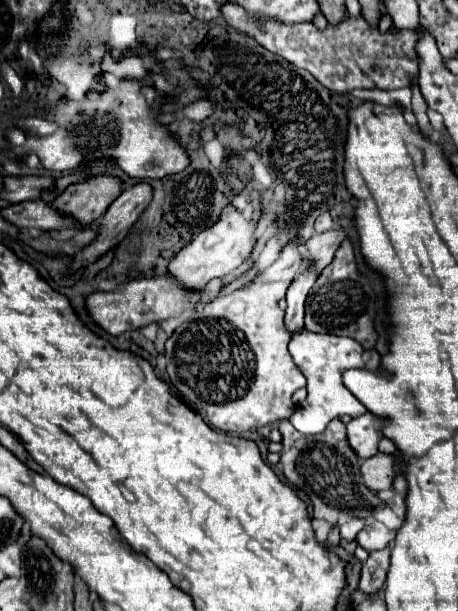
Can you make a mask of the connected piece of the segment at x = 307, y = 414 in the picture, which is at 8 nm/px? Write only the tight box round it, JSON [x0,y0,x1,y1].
[290,331,380,435]

